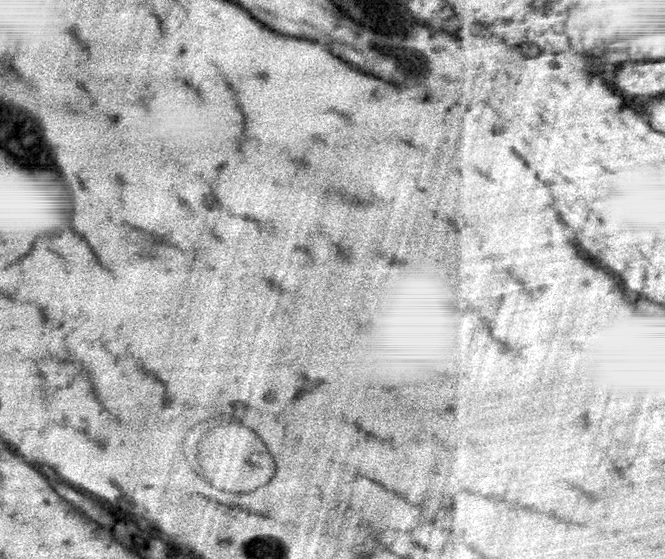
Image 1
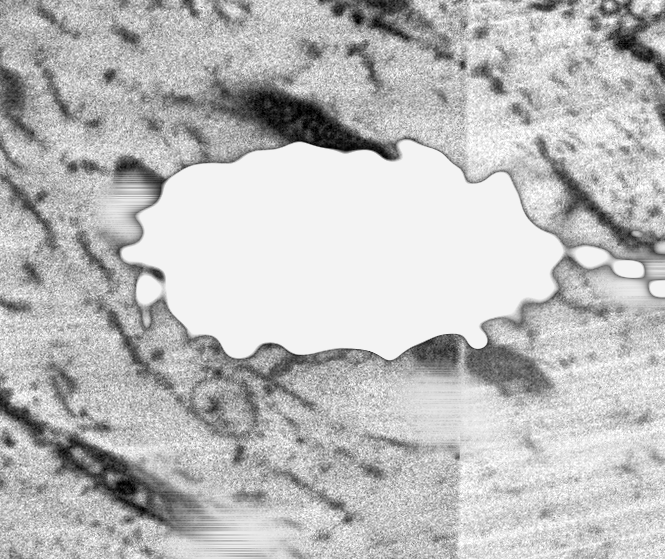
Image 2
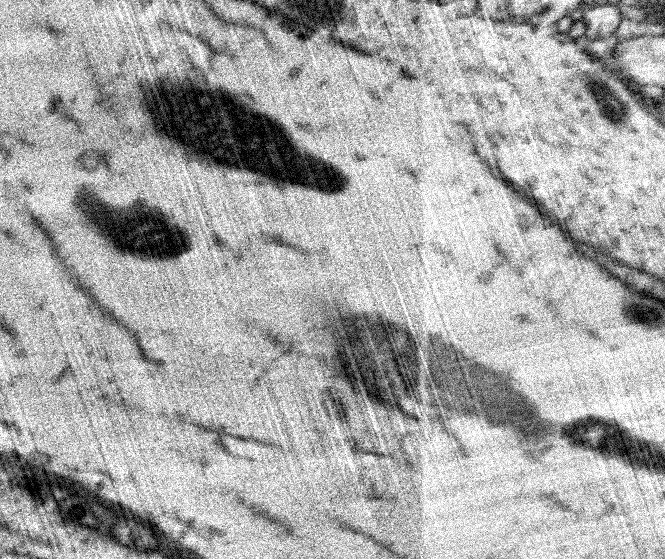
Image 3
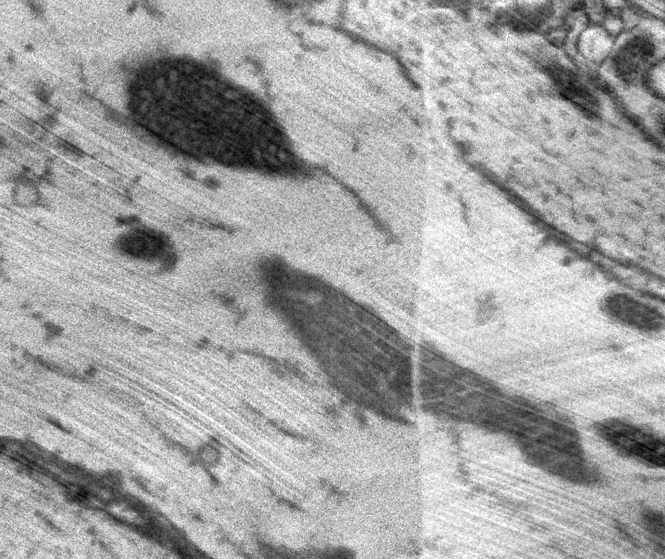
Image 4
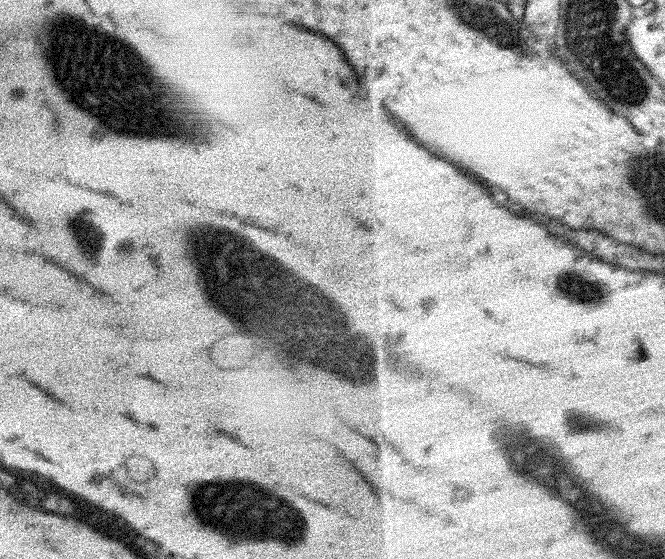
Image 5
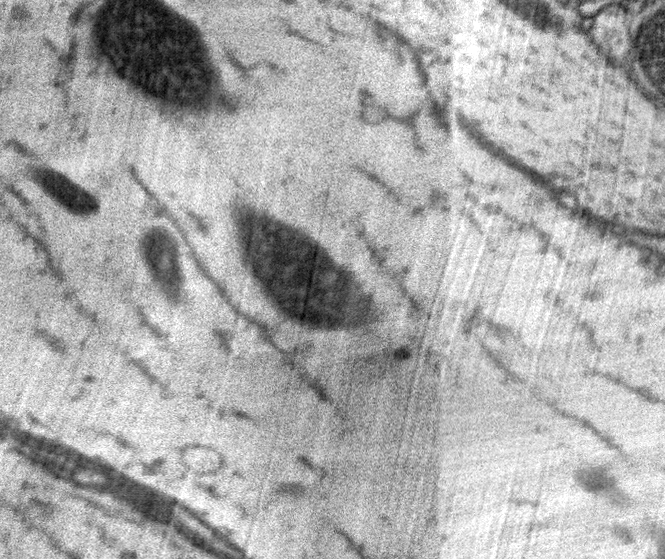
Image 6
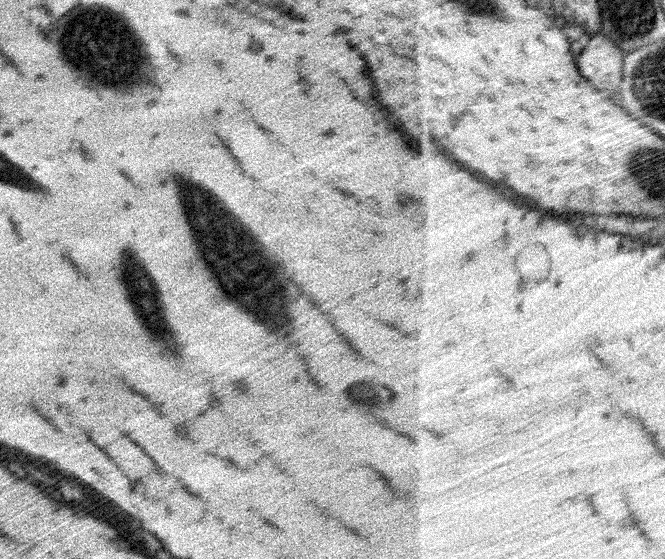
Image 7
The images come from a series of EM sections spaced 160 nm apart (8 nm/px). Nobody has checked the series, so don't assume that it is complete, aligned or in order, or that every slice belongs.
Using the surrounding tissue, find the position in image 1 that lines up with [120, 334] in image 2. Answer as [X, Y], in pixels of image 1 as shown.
[117, 381]

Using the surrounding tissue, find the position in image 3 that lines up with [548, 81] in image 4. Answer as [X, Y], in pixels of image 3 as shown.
[552, 67]

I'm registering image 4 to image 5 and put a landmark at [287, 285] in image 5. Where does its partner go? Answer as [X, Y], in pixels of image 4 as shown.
[332, 304]

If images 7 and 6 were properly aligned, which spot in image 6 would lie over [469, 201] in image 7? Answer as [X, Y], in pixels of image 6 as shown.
[498, 187]

